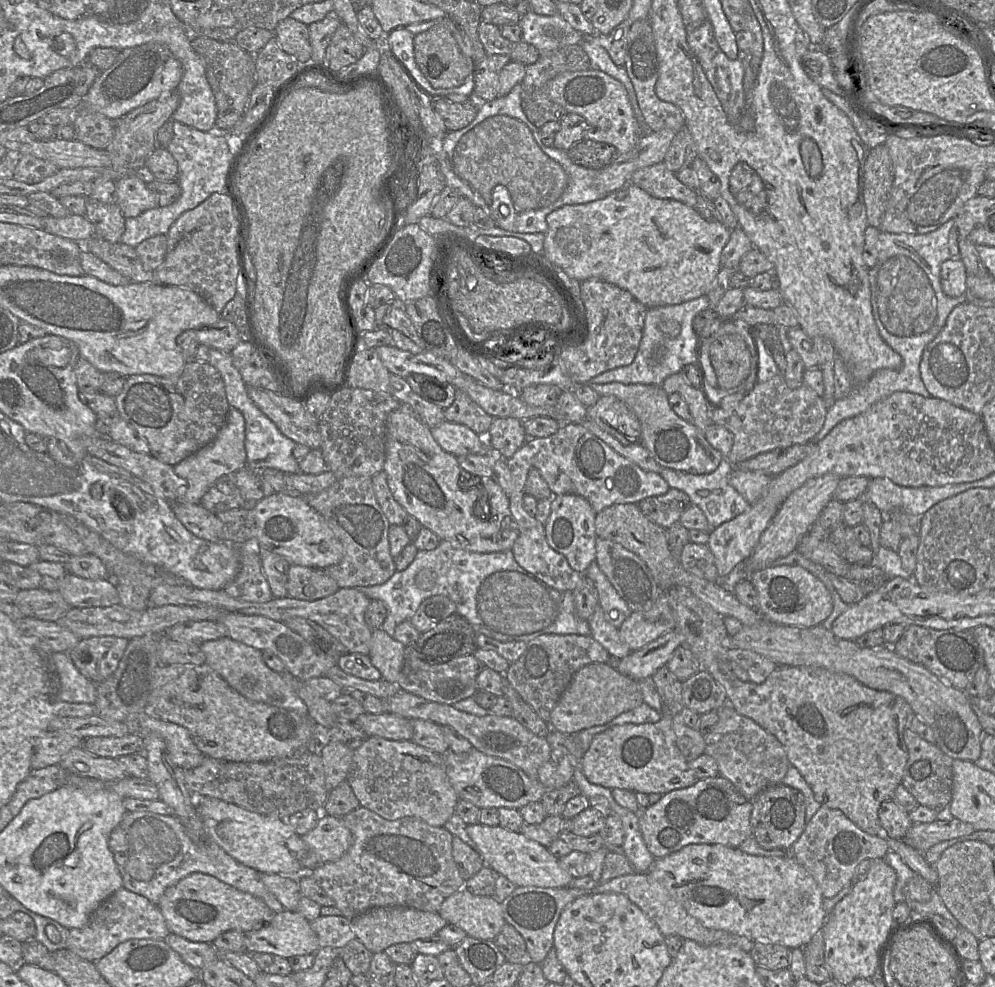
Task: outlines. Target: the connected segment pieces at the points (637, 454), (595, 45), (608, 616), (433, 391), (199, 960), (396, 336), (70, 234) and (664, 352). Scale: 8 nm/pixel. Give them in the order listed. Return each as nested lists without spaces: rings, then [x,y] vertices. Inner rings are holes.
[[[587,415],[580,425],[604,441],[615,452],[637,464],[643,470],[660,474],[661,465],[655,461],[655,459],[640,443],[629,445],[621,443],[612,435],[602,430],[596,423],[588,420]]]
[[[598,32],[589,36],[591,37],[586,37],[586,39],[584,39],[582,48],[590,59],[591,69],[603,71],[620,81],[628,93],[634,111],[634,101],[637,101],[637,95],[625,67],[617,66],[612,61],[607,50],[598,42]]]
[[[593,561],[588,566],[584,575],[592,580],[598,592],[599,605],[601,606],[605,619],[619,629],[622,623],[632,613],[628,604],[618,594],[596,561]]]
[[[412,373],[405,379],[416,394],[442,409],[448,408],[454,402],[456,388],[450,383],[418,373]]]
[[[172,933],[167,935],[164,941],[185,963],[197,971],[218,959],[218,953],[211,943],[192,942]]]
[[[393,307],[387,311],[381,326],[377,328],[386,329],[392,336],[392,346],[400,350],[413,354],[426,351],[411,319],[402,307]]]
[[[68,215],[63,218],[43,217],[43,230],[65,239],[80,241],[96,236],[94,225],[85,217]]]
[[[708,295],[679,304],[648,309],[642,339],[634,361],[628,365],[615,368],[596,377],[589,382],[595,384],[619,382],[623,384],[645,384],[661,386],[665,379],[675,373],[681,373],[682,369],[693,364],[696,365],[700,339],[693,329],[693,319],[703,310],[709,308]],[[664,320],[675,320],[681,325],[681,332],[678,337],[670,339],[665,337],[658,329],[658,324]]]

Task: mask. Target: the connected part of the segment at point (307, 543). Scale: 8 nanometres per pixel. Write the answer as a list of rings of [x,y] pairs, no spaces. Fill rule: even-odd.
[[[298,491],[275,492],[259,500],[252,509],[256,520],[256,540],[260,550],[283,556],[290,565],[325,569],[344,557],[341,542],[324,518],[303,499]]]

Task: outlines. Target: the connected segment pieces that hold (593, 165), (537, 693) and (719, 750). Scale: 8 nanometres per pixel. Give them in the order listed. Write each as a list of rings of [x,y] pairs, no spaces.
[[[590,139],[574,143],[566,152],[574,164],[595,170],[609,165],[618,154],[614,146]]]
[[[545,634],[529,642],[518,660],[505,672],[505,680],[529,704],[537,715],[550,725],[550,713],[572,676],[582,667],[592,663],[609,663],[612,657],[591,635]]]
[[[727,702],[718,709],[718,715],[717,724],[705,735],[704,753],[717,762],[719,775],[728,779],[750,801],[764,789],[783,783],[790,764],[778,739],[751,718],[737,713]]]

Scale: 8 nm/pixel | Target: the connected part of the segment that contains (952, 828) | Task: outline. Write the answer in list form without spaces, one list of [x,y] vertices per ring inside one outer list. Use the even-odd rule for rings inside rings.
[[[954,817],[950,821],[934,820],[929,823],[913,824],[902,840],[919,852],[925,853],[942,841],[965,836],[974,831],[976,830],[972,824]]]

